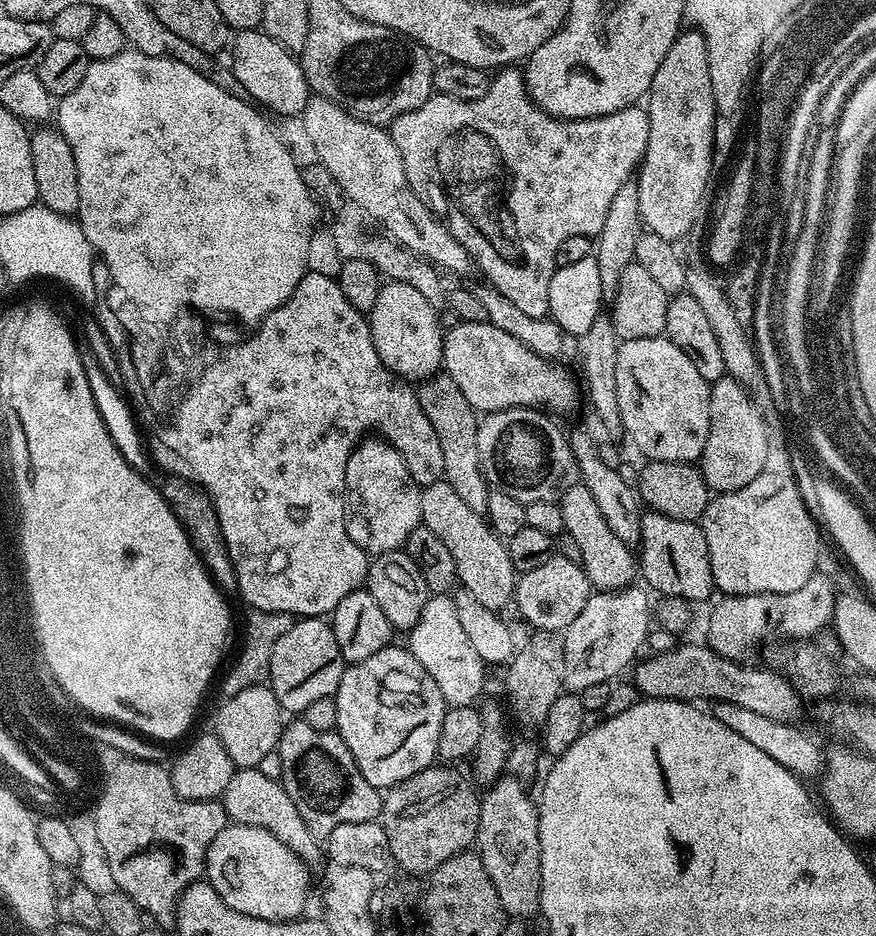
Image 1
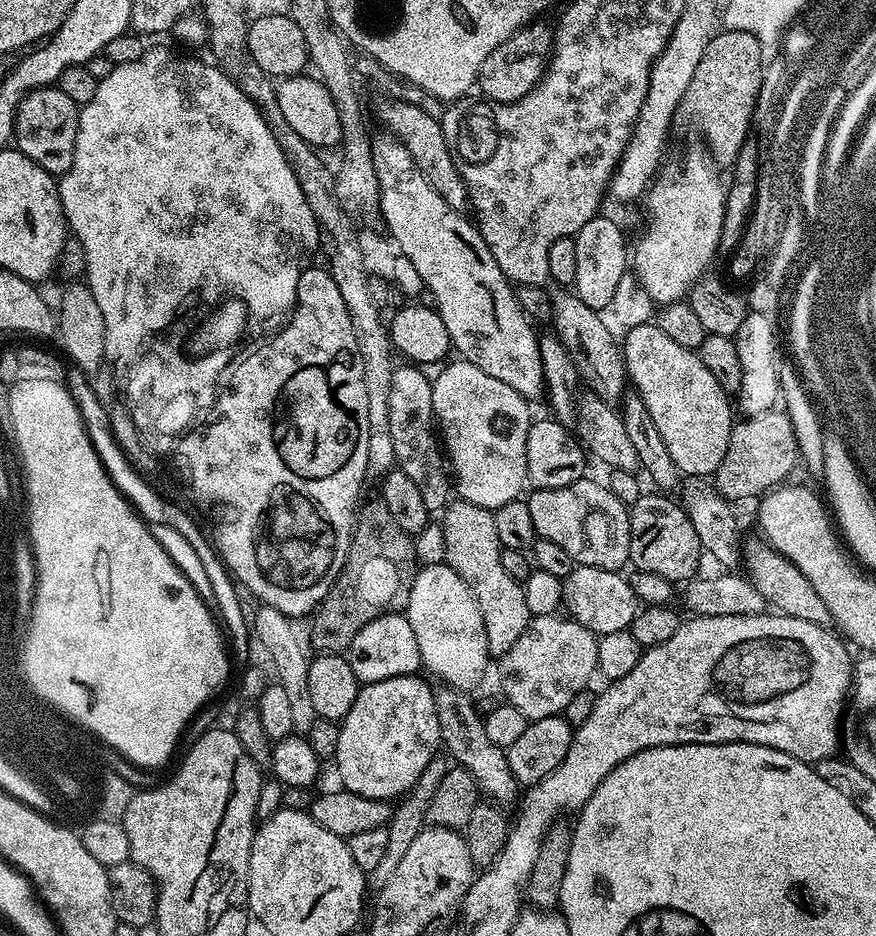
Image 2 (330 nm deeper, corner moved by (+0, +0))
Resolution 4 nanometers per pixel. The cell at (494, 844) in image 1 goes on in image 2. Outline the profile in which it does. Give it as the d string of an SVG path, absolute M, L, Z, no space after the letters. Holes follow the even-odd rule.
M440 686L435 689L434 706L438 710L441 745L459 767L467 768L485 797L508 806L512 799L512 803L517 799L518 785L510 770L507 753L505 749L494 746L487 737L481 713L476 713L476 708L468 696L471 695L467 691L458 688Z

